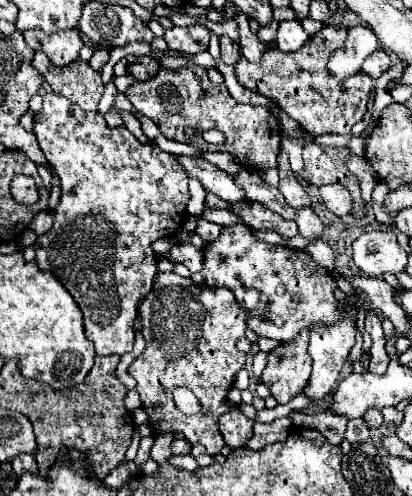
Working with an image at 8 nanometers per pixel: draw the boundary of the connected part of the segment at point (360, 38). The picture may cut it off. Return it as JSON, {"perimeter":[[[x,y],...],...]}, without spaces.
{"perimeter":[[[354,26],[348,30],[348,38],[344,48],[332,54],[328,68],[332,76],[344,80],[362,68],[366,56],[370,56],[378,48],[378,38],[368,26]]]}

